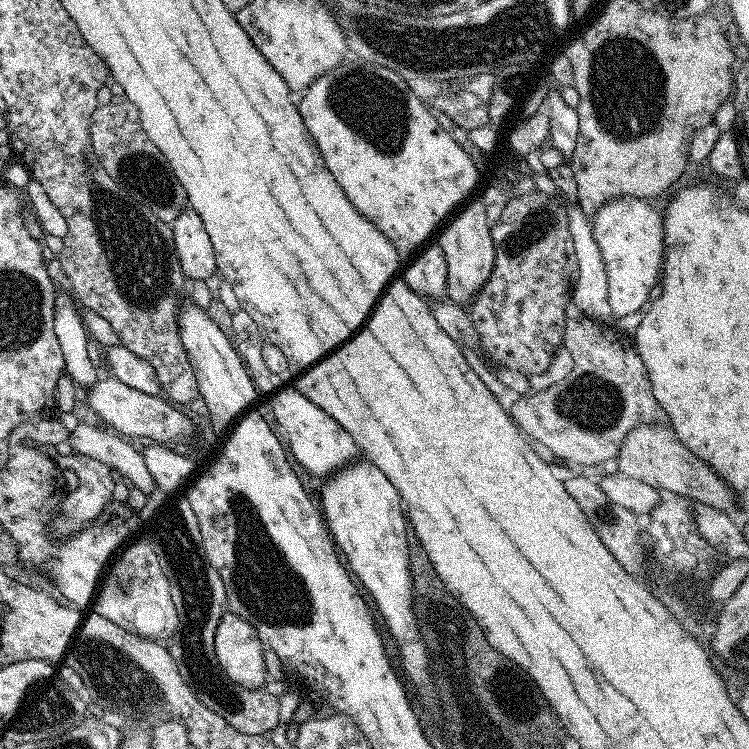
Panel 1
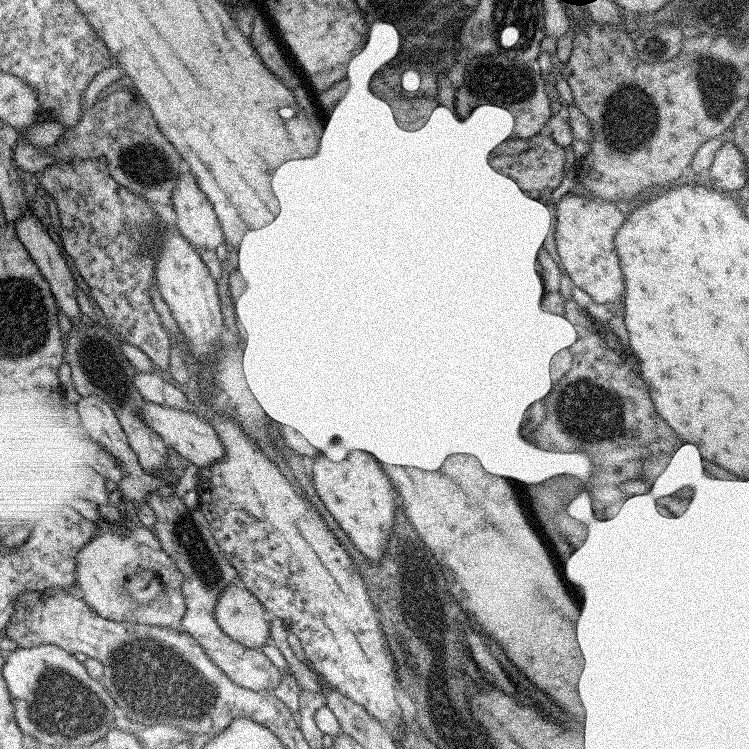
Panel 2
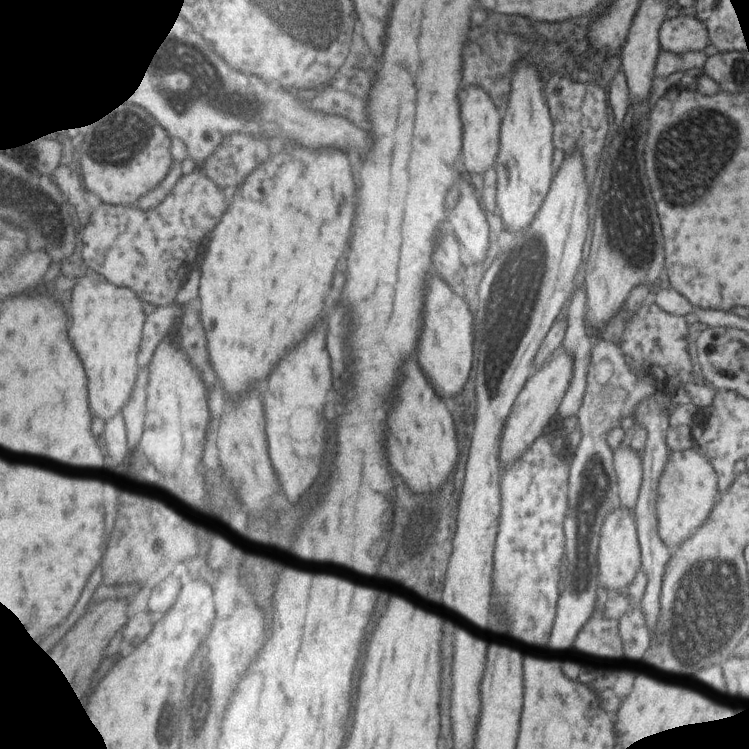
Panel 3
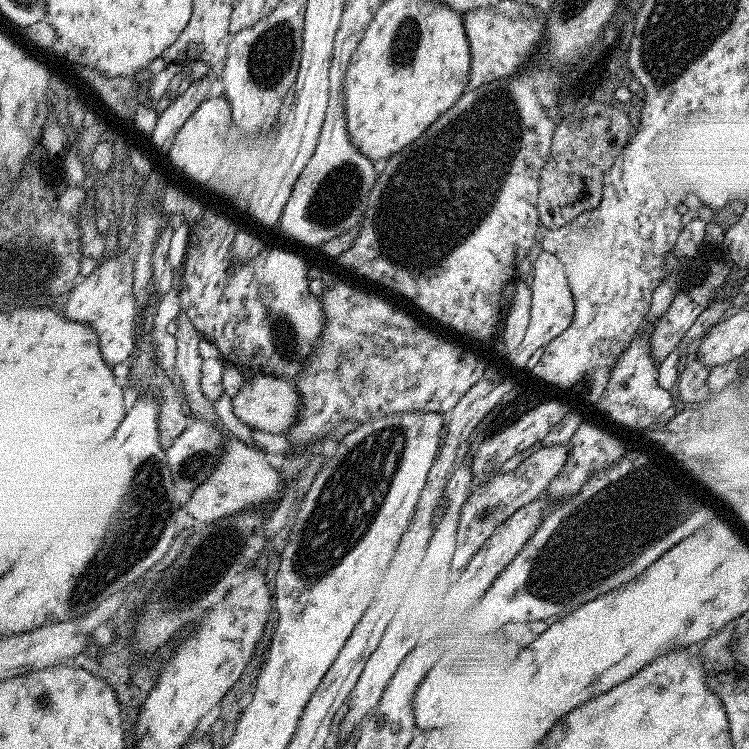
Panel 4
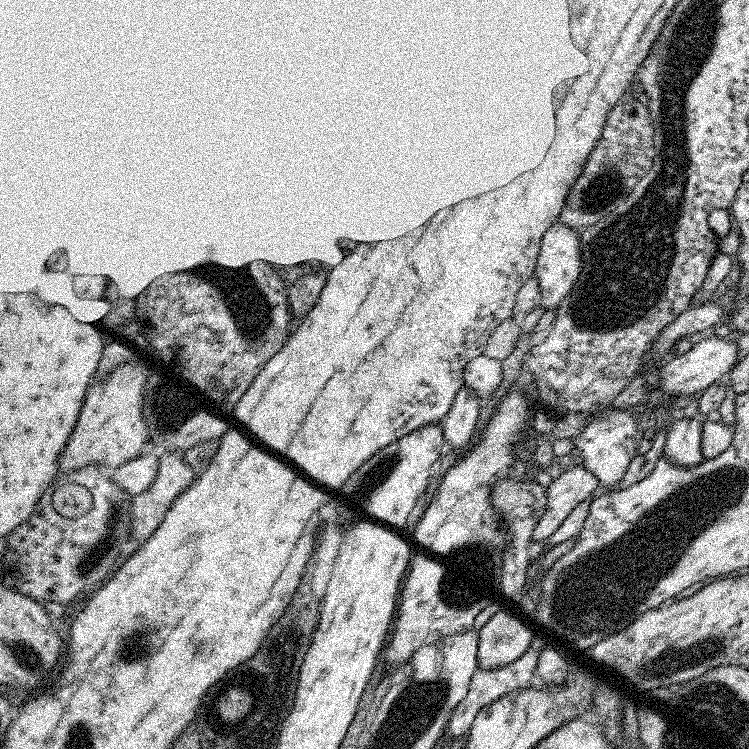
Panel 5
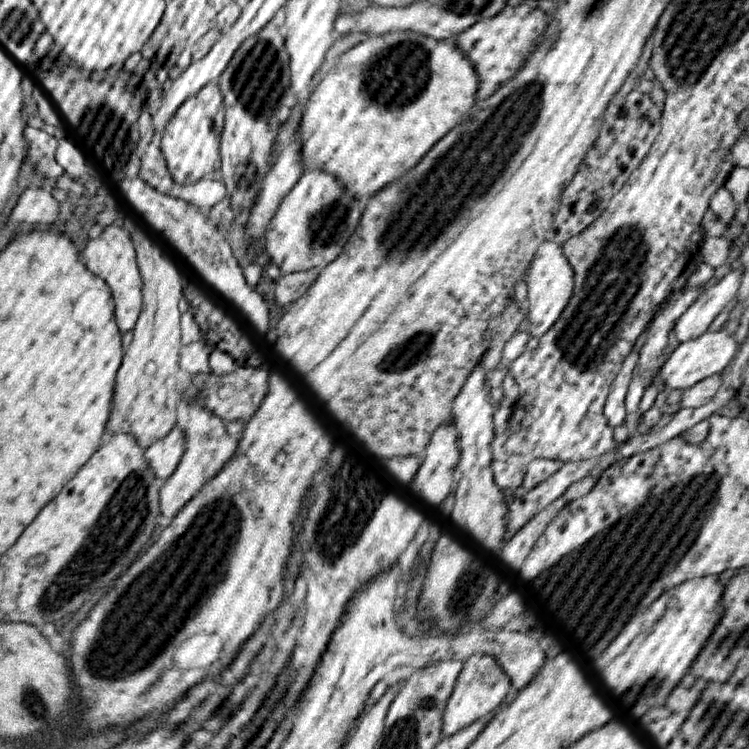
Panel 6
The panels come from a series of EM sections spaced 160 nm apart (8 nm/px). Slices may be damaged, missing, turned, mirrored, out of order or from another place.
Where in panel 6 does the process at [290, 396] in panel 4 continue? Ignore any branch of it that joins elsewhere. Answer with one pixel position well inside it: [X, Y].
[236, 397]

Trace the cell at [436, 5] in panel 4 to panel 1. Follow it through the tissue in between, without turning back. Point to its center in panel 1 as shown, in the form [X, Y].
[400, 170]

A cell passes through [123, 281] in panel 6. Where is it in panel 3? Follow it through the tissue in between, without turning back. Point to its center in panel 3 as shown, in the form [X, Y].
[108, 320]

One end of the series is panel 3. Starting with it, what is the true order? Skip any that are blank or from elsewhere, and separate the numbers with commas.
3, 2, 1, 5, 6, 4

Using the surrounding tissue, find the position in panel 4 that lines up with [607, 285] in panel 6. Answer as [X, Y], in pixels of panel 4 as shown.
[609, 286]

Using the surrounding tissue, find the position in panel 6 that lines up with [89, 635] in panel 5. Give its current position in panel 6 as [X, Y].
[69, 641]

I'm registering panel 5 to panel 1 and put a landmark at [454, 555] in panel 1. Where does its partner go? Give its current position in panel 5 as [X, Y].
[299, 559]

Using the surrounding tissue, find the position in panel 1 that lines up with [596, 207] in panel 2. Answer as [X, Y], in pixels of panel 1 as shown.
[606, 189]

